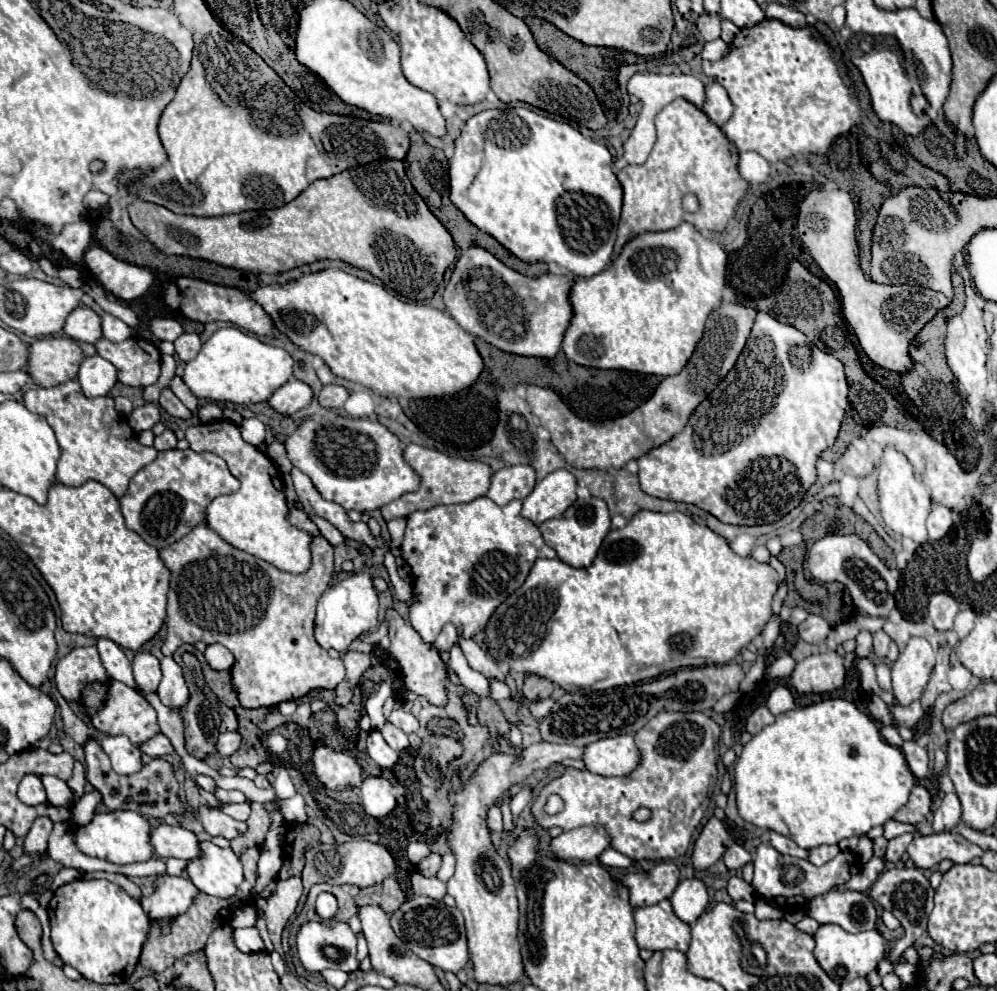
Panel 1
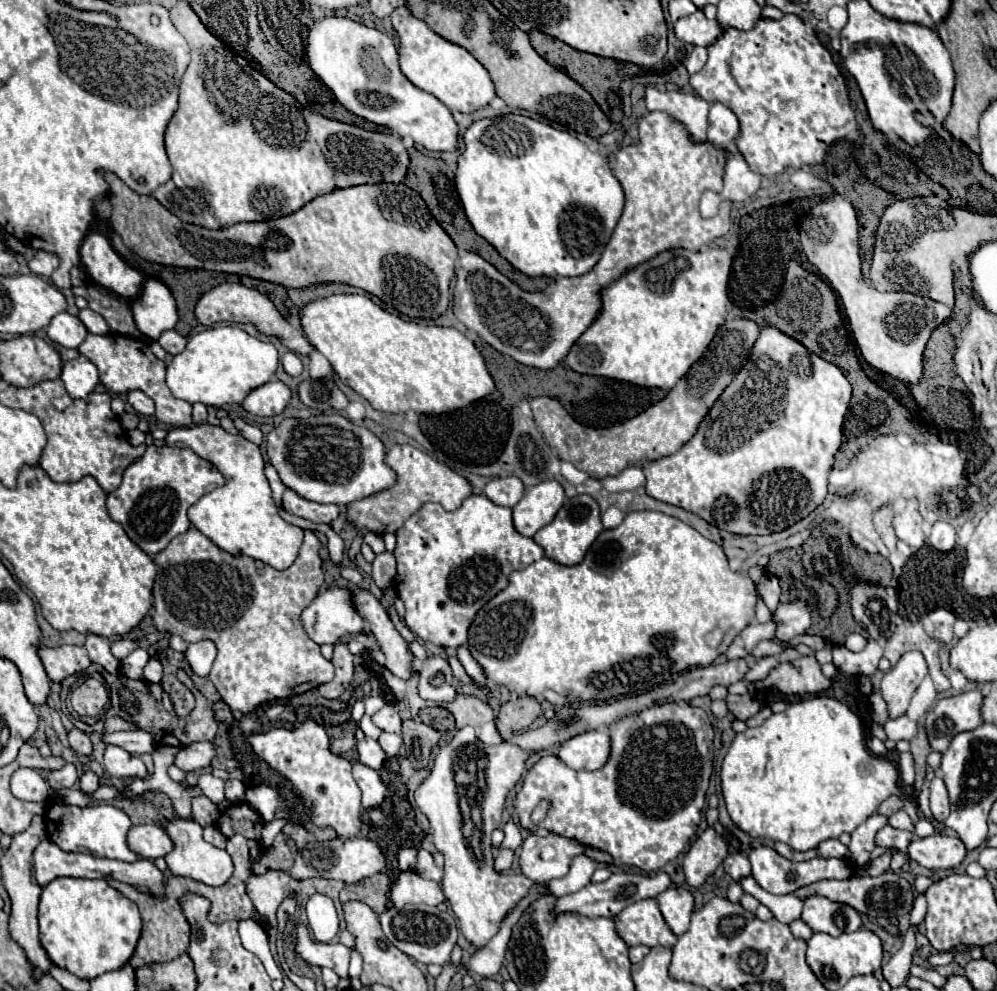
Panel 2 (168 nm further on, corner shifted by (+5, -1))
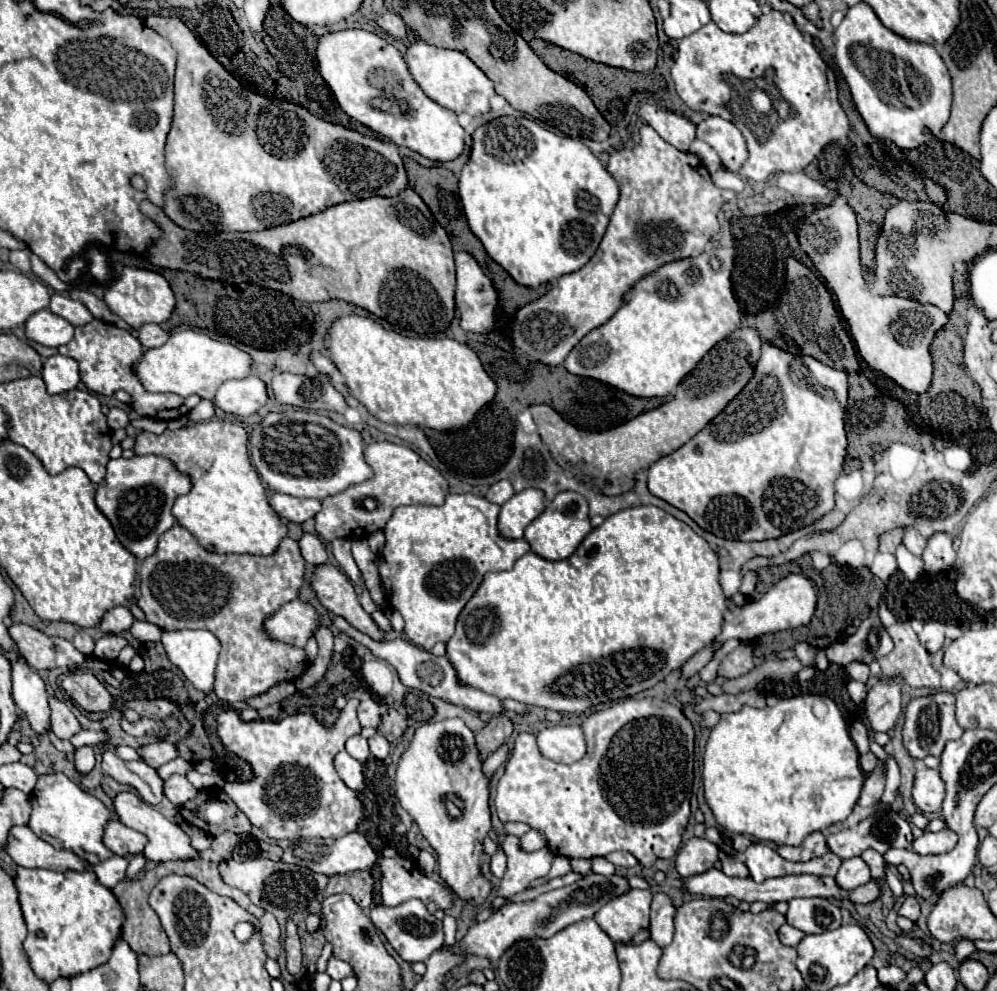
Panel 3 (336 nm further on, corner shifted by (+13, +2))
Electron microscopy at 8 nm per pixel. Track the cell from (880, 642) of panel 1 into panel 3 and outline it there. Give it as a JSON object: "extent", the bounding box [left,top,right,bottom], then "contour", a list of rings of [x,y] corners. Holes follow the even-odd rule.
{"extent":[847,662,869,684],"contour":[[[851,662],[851,664],[847,666],[847,672],[849,672],[849,676],[851,676],[853,680],[857,680],[857,682],[867,684],[867,680],[869,680],[869,666],[863,664],[863,662]]]}

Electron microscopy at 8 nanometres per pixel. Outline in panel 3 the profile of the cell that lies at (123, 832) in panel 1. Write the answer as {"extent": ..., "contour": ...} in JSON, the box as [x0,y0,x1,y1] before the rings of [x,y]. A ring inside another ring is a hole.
{"extent":[27,774,113,860],"contour":[[[41,774],[31,792],[31,806],[33,810],[27,826],[53,848],[73,850],[75,854],[95,854],[99,860],[107,860],[113,856],[113,852],[103,846],[103,830],[109,822],[109,810],[103,806],[101,800],[83,792],[65,774]]]}

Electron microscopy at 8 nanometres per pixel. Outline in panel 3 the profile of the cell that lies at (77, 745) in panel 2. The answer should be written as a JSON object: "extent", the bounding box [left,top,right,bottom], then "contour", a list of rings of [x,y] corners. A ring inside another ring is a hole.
{"extent":[49,696,81,740],"contour":[[[51,696],[49,706],[51,706],[51,730],[55,732],[55,736],[69,740],[73,734],[81,730],[79,720],[75,718],[75,714],[71,712],[71,708],[65,702]]]}

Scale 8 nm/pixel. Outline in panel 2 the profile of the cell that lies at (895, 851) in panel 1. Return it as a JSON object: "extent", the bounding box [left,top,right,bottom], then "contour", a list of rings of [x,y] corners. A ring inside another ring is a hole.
{"extent":[863,853,891,875],"contour":[[[883,853],[881,857],[877,857],[869,867],[867,867],[867,871],[863,873],[863,875],[881,875],[881,873],[885,873],[887,869],[889,869],[889,861],[891,861],[891,853]]]}

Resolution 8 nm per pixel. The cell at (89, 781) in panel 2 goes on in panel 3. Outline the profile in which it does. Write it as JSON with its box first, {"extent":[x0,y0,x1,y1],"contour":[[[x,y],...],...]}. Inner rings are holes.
{"extent":[75,746,95,774],"contour":[[[81,746],[79,750],[75,750],[75,766],[81,774],[87,774],[93,770],[95,766],[95,752],[91,746]]]}

